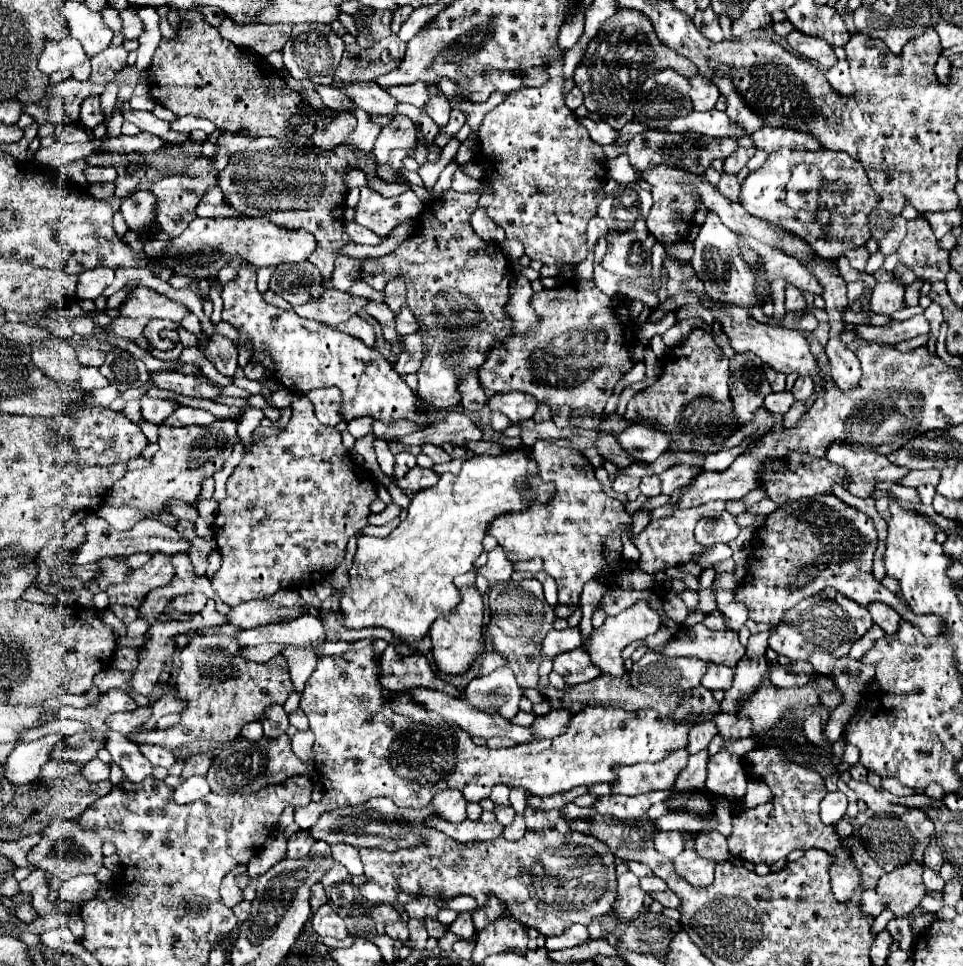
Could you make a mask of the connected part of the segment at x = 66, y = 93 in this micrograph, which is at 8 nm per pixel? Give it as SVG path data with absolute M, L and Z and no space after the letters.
M66 78L54 86L54 96L62 98L64 112L68 118L80 118L80 104L92 94L102 94L104 86L92 84L92 82L78 82L74 78Z

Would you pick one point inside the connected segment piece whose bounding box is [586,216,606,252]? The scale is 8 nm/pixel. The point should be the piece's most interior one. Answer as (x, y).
(596, 227)

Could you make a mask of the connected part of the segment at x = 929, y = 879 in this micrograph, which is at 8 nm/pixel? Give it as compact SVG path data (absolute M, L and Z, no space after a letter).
M924 868L922 880L926 882L926 890L928 890L928 892L932 892L934 888L942 888L942 886L944 886L944 880L942 880L940 872L936 872L936 870L932 870L932 868Z

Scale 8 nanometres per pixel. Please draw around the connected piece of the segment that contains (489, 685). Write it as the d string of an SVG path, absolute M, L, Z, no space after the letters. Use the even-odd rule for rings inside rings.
M498 668L488 676L478 676L470 682L470 700L474 706L482 706L486 702L488 716L500 715L511 719L519 712L519 700L524 690L519 686L510 668ZM504 694L504 704L494 712L494 696Z

